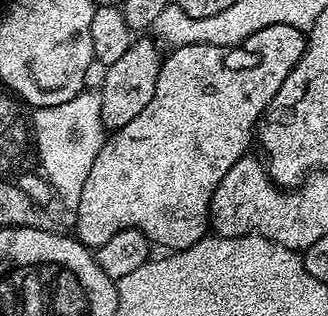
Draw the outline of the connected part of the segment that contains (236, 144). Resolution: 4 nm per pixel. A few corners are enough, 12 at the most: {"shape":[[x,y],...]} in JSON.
{"shape":[[283,23],[185,43],[111,132],[75,238],[205,238],[214,189],[304,52]]}

